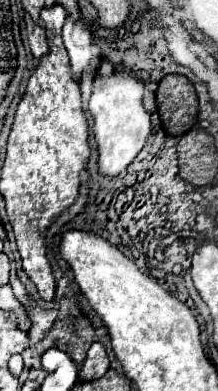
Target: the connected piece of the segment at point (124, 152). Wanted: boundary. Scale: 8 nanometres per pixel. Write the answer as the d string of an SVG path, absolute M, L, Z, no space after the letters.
M102 63L90 97L90 113L94 117L94 139L98 143L98 173L116 177L134 161L150 135L150 115L142 105L144 85L134 77L122 77L112 71L108 63Z

